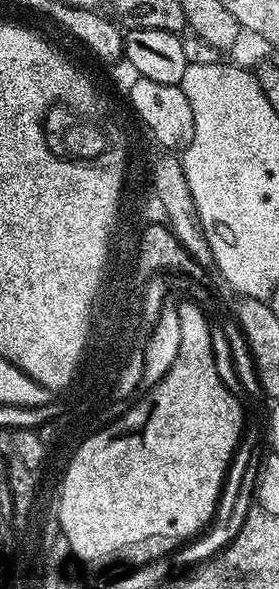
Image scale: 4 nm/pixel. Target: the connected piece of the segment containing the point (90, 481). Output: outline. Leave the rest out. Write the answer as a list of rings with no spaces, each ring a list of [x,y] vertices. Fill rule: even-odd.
[[[193,302],[183,303],[178,308],[178,336],[182,339],[182,345],[179,346],[178,353],[175,354],[174,361],[170,364],[170,369],[163,374],[162,381],[139,404],[131,403],[113,423],[90,434],[90,444],[84,444],[82,452],[76,453],[74,468],[70,468],[70,476],[66,476],[66,496],[62,496],[64,503],[58,505],[59,521],[66,524],[72,540],[86,551],[97,551],[101,546],[106,547],[126,540],[135,540],[140,534],[148,534],[151,538],[158,538],[158,536],[194,538],[213,521],[216,515],[218,495],[222,493],[222,481],[225,480],[226,470],[230,467],[231,460],[234,459],[234,449],[243,439],[242,408],[238,405],[237,398],[226,389],[226,384],[222,381],[221,374],[218,373],[218,364],[214,361],[214,336],[210,333],[210,324],[206,321],[205,314],[202,313],[205,311]]]

